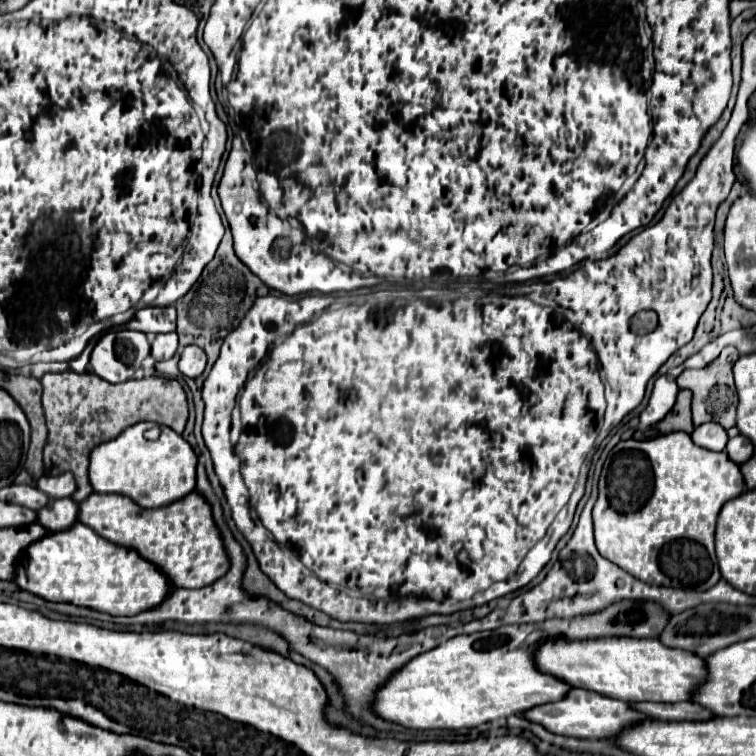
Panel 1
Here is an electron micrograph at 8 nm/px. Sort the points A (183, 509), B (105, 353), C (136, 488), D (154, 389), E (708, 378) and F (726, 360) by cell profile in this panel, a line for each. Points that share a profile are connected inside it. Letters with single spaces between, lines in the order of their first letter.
A
B
C
D
E F

